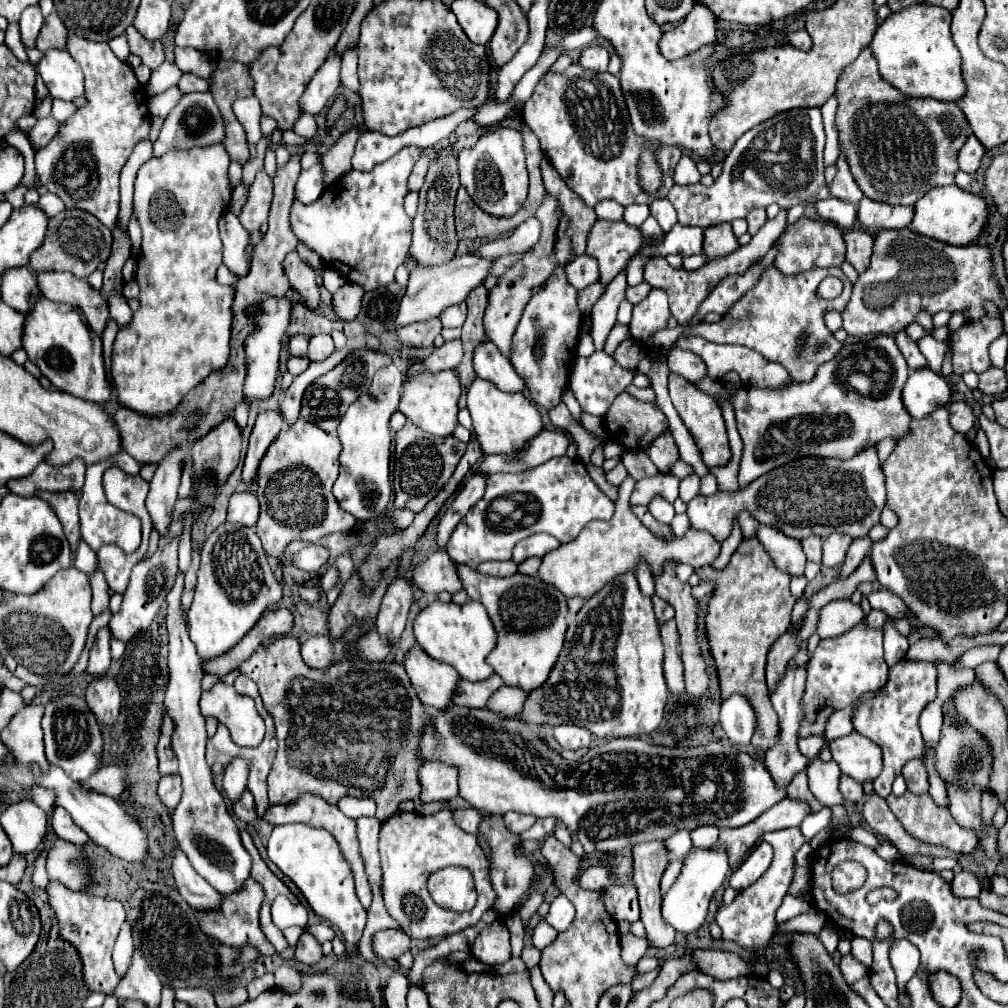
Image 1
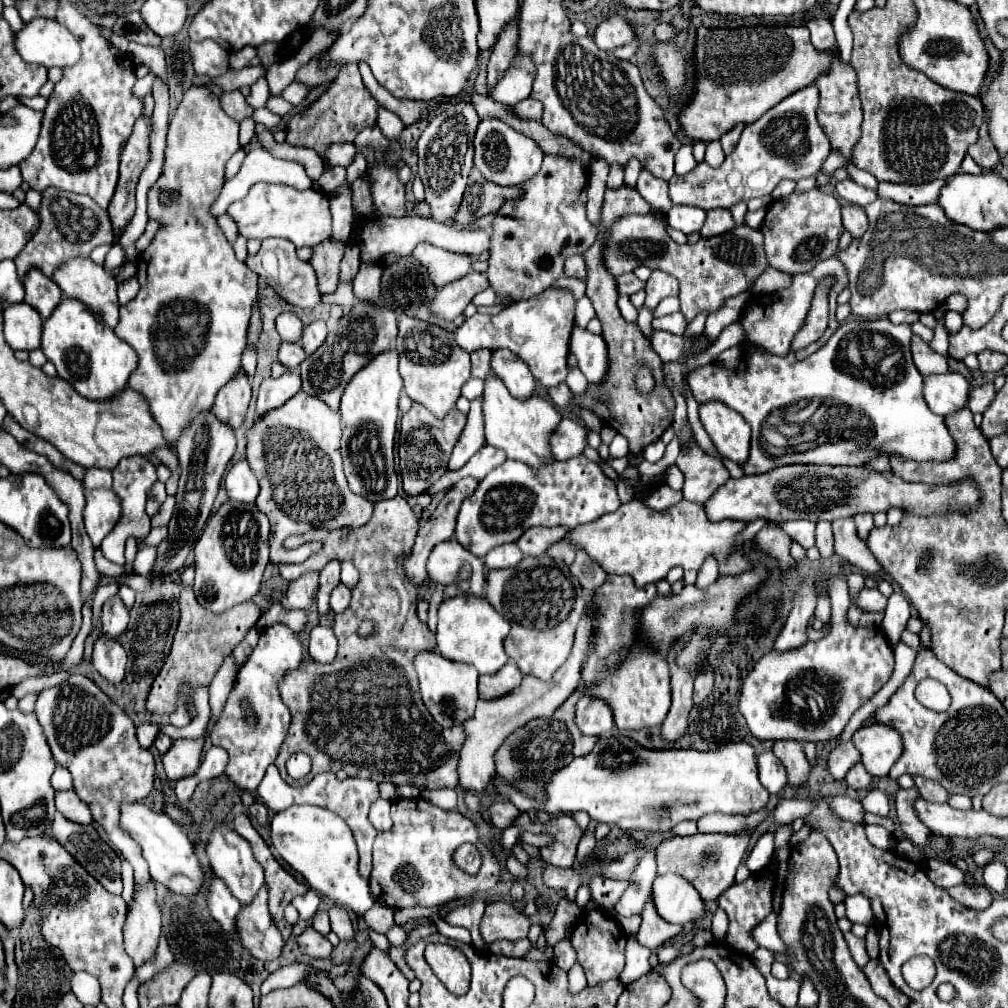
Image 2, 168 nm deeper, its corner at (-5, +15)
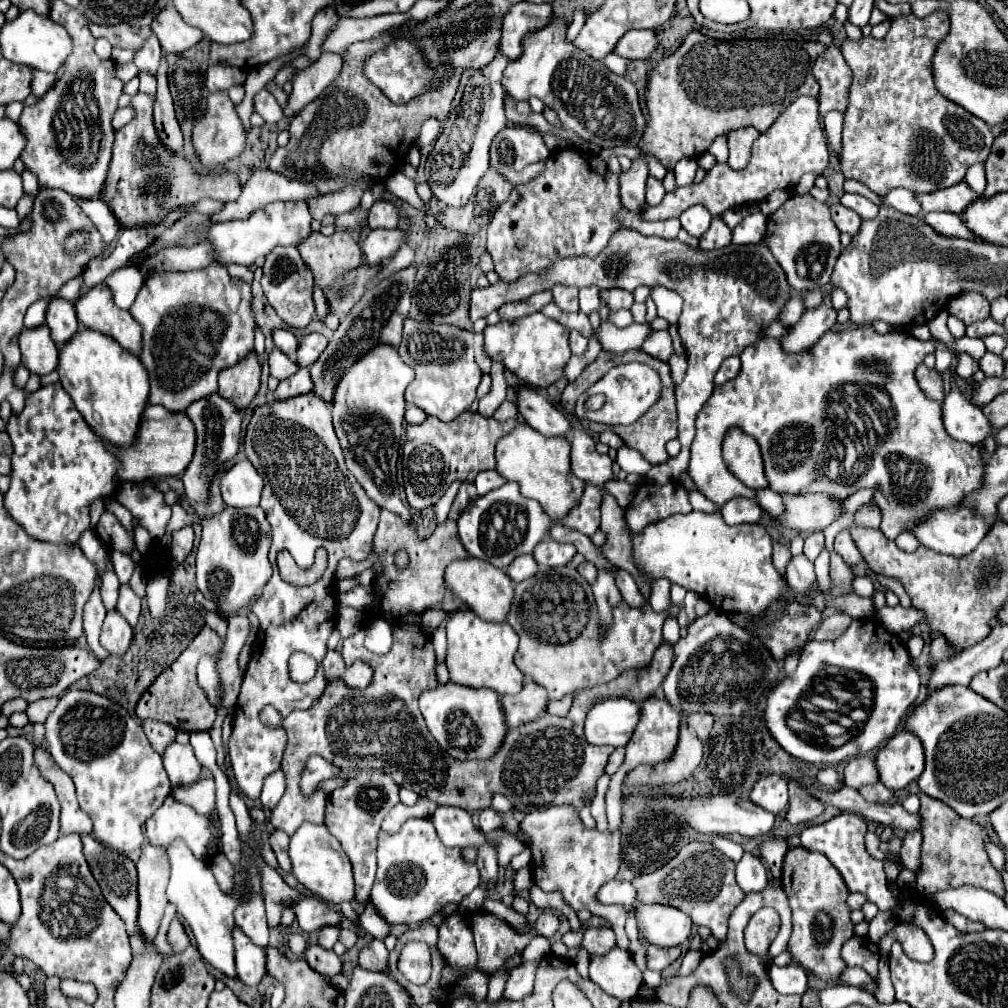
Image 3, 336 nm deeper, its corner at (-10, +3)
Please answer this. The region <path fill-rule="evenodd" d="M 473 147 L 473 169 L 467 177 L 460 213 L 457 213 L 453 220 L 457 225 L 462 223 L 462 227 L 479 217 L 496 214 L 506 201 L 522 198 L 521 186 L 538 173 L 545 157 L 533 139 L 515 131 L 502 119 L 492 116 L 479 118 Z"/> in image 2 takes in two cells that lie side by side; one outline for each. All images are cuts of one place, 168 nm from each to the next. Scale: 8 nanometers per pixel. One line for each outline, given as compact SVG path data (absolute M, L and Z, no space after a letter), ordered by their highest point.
M492 116L479 118L473 147L473 166L478 168L486 181L494 182L501 187L522 186L538 173L545 157L533 139L515 131L502 119Z
M476 166L470 170L467 177L467 187L460 204L460 213L454 217L453 223L470 224L479 217L484 217L496 212L504 206L506 201L522 198L521 186L501 187L494 182L486 181Z

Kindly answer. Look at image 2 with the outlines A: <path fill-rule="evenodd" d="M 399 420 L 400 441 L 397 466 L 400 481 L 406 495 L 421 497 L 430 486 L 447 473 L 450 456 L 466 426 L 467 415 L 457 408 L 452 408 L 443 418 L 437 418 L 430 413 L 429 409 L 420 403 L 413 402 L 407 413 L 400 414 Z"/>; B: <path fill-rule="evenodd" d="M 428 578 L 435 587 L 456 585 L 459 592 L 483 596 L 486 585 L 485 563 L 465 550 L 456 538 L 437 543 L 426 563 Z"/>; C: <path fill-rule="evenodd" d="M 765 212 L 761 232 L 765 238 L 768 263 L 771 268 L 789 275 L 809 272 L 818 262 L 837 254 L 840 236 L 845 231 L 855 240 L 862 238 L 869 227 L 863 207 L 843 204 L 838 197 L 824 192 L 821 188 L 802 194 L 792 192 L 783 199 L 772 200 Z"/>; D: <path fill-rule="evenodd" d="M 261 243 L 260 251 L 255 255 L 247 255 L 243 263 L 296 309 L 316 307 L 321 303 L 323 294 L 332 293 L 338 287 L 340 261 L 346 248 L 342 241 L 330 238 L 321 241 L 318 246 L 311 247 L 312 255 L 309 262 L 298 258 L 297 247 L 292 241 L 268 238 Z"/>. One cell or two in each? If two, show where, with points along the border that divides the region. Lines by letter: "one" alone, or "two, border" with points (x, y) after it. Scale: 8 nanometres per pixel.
A: one
B: one
C: two, border (843, 204), (840, 207), (840, 216), (845, 230)
D: two, border (309, 262), (315, 270), (319, 291), (322, 294)

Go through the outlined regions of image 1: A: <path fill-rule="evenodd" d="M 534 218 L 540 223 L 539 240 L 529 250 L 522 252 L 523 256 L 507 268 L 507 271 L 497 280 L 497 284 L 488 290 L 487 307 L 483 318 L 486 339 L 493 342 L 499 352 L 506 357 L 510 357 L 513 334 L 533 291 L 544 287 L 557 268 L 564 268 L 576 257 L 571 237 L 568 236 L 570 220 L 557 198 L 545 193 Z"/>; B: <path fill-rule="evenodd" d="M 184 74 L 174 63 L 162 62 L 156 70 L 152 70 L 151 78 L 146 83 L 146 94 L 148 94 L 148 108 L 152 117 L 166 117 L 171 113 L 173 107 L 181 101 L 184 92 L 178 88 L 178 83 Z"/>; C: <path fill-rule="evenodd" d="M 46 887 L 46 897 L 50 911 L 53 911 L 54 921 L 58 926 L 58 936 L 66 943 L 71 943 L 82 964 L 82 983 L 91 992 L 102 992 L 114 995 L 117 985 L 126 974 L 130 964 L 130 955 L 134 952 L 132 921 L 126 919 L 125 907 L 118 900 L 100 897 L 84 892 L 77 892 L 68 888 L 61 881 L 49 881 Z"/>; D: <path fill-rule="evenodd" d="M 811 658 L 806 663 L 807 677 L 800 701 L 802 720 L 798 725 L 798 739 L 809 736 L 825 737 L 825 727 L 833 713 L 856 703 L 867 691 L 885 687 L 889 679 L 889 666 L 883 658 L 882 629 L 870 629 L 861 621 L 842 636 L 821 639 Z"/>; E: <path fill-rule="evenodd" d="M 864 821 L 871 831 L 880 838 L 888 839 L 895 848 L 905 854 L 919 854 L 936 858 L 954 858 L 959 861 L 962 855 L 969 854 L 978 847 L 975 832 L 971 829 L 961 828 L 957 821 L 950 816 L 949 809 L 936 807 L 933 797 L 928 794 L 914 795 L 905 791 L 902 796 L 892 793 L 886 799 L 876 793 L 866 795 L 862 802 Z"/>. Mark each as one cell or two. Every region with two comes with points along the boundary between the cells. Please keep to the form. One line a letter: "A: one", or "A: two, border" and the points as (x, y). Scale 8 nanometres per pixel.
A: one
B: two, border (177, 86), (172, 85), (149, 98)
C: two, border (126, 919), (118, 929), (111, 950), (113, 966), (121, 977)
D: one
E: two, border (886, 799), (899, 824), (914, 838), (946, 847), (961, 855)

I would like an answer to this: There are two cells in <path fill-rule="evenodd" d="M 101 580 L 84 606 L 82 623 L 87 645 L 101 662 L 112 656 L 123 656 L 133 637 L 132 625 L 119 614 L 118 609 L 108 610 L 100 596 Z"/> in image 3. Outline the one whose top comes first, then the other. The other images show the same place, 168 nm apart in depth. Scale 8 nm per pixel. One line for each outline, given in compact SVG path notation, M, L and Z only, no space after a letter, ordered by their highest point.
M101 580L96 581L96 587L92 590L91 596L84 606L82 623L83 632L87 637L87 645L101 662L112 657L111 653L106 651L100 642L100 633L107 613L107 608L103 606L100 596Z
M118 609L107 610L100 633L101 646L112 656L123 656L128 651L132 637L132 625L119 614Z

